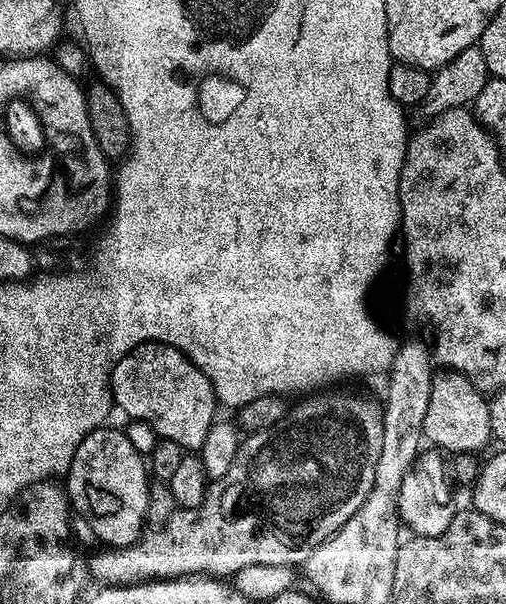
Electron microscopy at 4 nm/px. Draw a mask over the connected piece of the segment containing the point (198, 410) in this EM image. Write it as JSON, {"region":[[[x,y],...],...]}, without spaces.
{"region":[[[150,342],[130,350],[113,367],[109,386],[112,403],[117,403],[129,420],[147,422],[160,439],[179,442],[186,450],[201,449],[203,438],[207,438],[207,430],[211,430],[218,415],[219,401],[210,381],[184,352],[170,344]]]}

